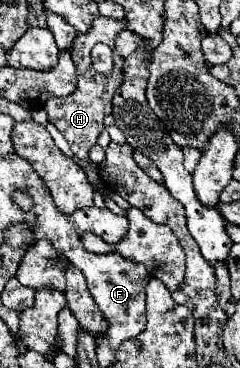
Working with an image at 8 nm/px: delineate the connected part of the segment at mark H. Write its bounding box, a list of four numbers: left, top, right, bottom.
[44,17,128,163]

